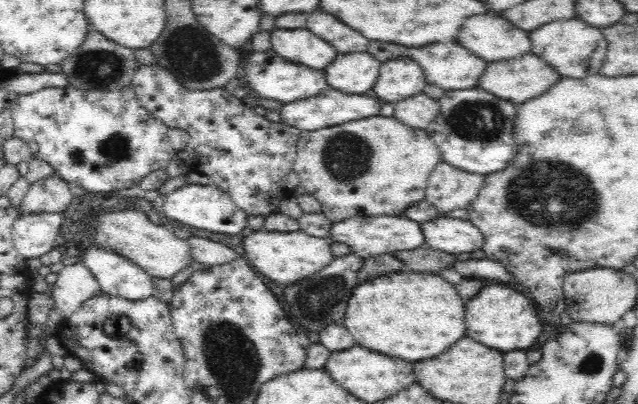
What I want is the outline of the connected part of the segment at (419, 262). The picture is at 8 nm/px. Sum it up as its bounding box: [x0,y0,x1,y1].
[393,248,455,274]

